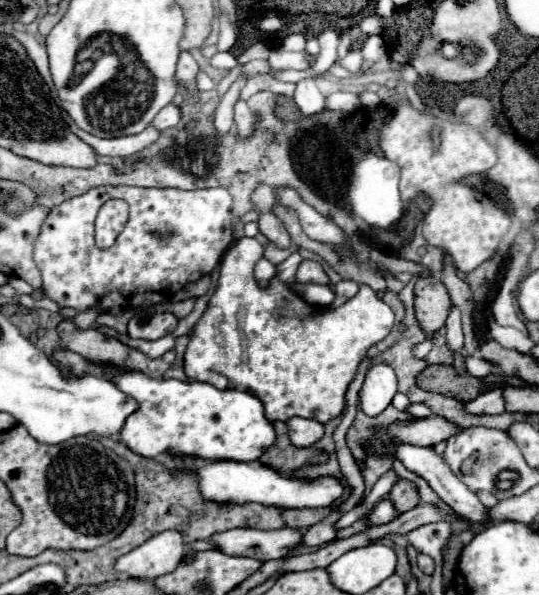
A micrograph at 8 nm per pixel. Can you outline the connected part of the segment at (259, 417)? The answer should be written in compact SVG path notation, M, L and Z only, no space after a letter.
M95 366L95 374L105 376L115 382L125 394L133 396L139 402L139 412L127 418L123 426L121 438L123 442L139 456L155 458L159 454L175 454L175 456L203 456L207 460L243 460L253 462L261 458L261 452L273 446L275 428L265 418L265 408L257 396L241 390L219 390L205 382L181 382L181 380L153 380L139 372L117 372L115 368Z

